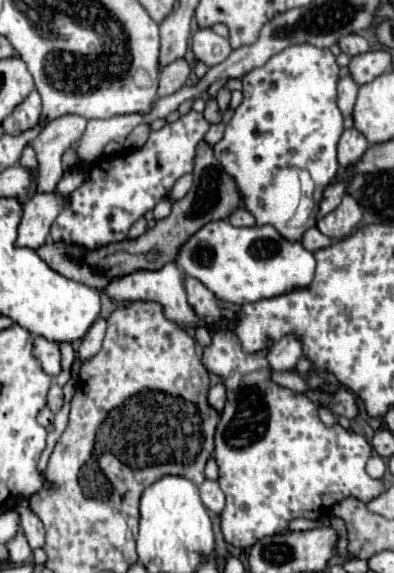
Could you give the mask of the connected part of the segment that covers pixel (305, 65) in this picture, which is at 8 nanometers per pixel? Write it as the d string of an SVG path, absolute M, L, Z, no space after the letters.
M293 45L273 55L263 67L253 69L243 77L243 103L235 109L235 115L225 127L223 139L213 147L215 157L223 169L235 177L239 191L243 193L243 205L253 213L257 225L273 225L287 241L299 241L311 219L303 225L293 227L291 219L301 203L301 181L297 169L307 169L315 183L315 199L335 177L337 163L337 141L343 133L343 115L335 105L339 67L329 49L317 49L313 45Z

